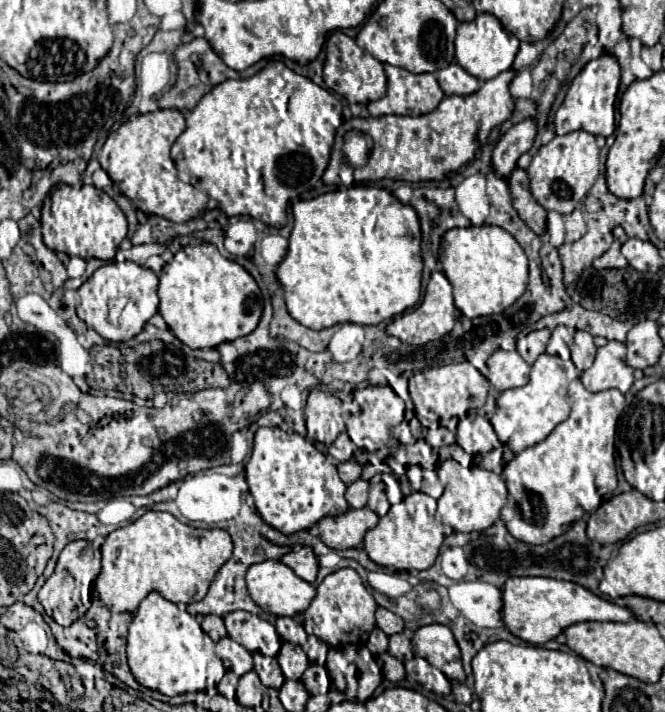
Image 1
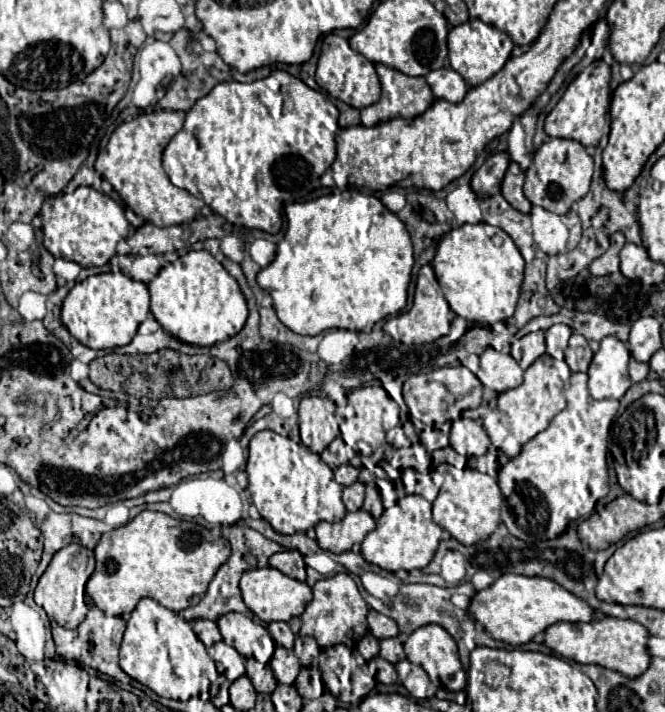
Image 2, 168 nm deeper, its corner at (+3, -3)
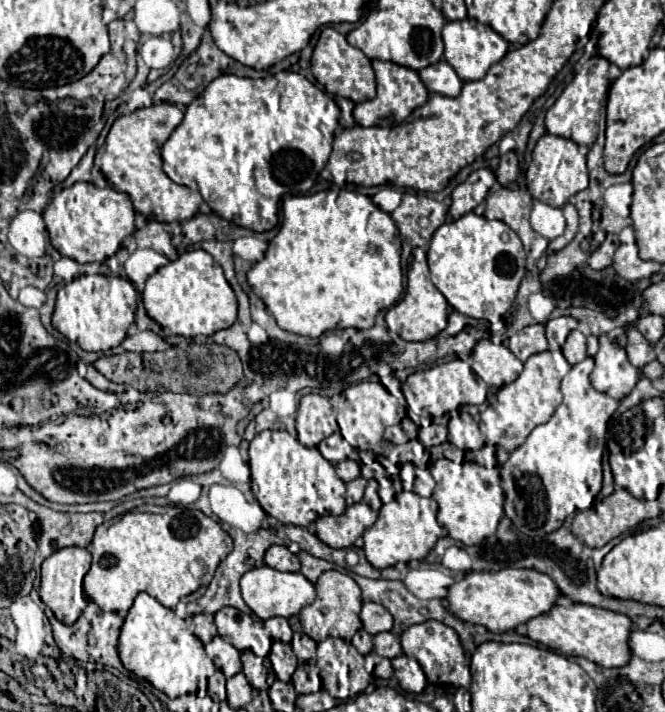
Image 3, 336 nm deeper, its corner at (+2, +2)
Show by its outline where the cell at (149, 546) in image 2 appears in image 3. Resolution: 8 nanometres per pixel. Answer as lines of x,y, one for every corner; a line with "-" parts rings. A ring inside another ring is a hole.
142,504
96,528
90,544
92,568
86,574
84,592
102,610
120,614
130,610
138,592
148,592
160,604
176,608
180,598
210,584
218,564
230,552
232,538
200,510

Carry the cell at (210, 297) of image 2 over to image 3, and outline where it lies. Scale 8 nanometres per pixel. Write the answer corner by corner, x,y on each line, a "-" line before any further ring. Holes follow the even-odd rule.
206,250
184,252
174,262
158,268
148,278
142,300
150,318
184,338
212,336
218,330
230,328
238,318
236,294
228,284
222,266

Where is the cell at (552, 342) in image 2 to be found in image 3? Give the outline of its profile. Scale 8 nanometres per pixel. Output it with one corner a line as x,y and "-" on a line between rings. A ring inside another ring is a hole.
560,316
546,322
546,338
550,344
550,350
560,350
566,342
566,336
578,326
578,322
572,316

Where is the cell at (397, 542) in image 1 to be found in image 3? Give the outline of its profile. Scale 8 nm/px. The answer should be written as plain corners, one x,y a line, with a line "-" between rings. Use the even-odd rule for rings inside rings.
401,491
390,504
380,508
378,520
364,532
364,552
368,562
374,568
388,568
398,562
412,562
424,560
428,552
434,548
438,538
447,532
437,520
438,505
431,497
418,496
416,492

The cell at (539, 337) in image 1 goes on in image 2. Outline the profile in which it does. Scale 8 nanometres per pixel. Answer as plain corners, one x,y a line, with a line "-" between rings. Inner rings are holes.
543,331
529,333
515,341
511,345
511,357
521,365
521,369
527,369
535,359
539,359
545,353
545,335

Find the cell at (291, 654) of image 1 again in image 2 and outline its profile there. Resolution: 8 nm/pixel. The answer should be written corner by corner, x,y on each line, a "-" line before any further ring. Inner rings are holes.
275,647
275,653
271,657
271,667
275,673
275,679
283,685
293,685
297,679
297,673
301,671
301,663
297,661
293,649
281,649

